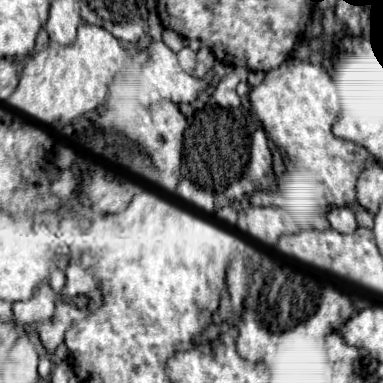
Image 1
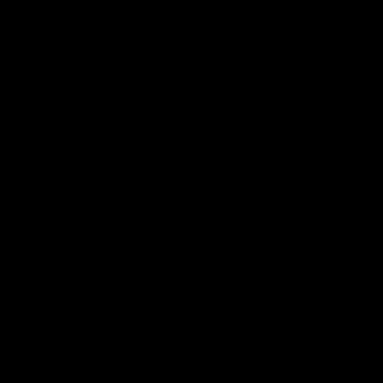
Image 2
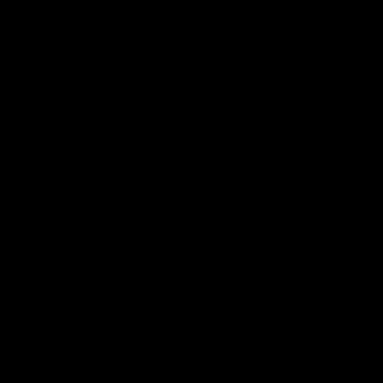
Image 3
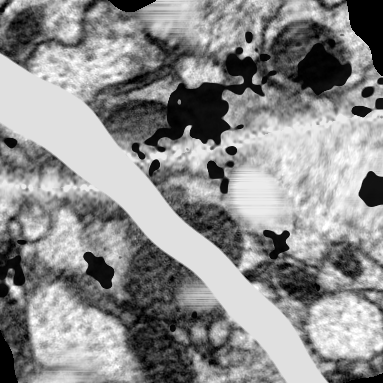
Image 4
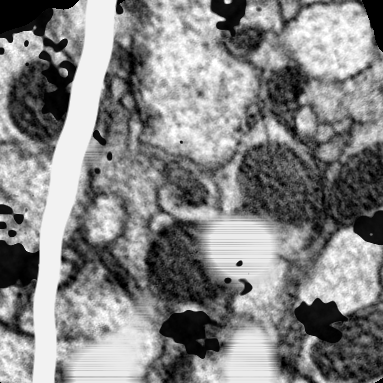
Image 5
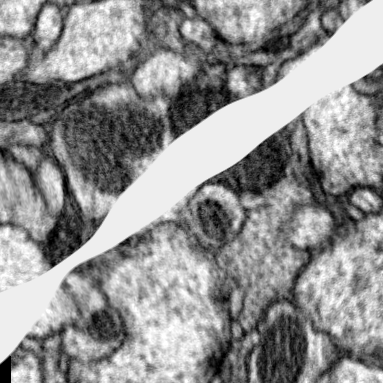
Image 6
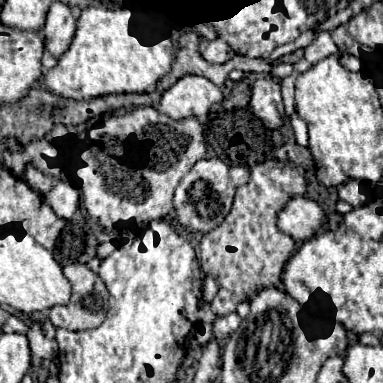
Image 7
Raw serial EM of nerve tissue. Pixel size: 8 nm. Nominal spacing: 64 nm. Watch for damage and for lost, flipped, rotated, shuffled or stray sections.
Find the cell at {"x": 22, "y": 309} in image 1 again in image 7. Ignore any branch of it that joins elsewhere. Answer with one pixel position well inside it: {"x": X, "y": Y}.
{"x": 0, "y": 371}

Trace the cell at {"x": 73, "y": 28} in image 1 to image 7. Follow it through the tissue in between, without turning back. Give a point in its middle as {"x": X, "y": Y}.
{"x": 58, "y": 32}

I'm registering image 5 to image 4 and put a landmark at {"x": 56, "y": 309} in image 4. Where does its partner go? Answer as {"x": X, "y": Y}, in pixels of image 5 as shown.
{"x": 325, "y": 294}

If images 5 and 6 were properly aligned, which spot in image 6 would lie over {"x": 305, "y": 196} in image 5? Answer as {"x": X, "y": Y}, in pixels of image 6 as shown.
{"x": 81, "y": 117}

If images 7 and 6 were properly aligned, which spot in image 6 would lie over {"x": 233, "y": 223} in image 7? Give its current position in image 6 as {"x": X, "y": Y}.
{"x": 244, "y": 242}

